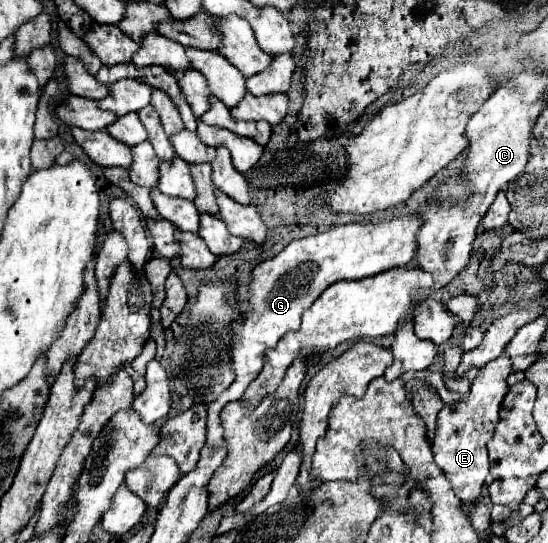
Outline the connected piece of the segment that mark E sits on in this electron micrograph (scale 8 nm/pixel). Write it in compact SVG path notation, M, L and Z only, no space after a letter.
M500 356L492 362L488 362L488 366L478 370L478 376L476 376L466 400L456 402L450 408L446 406L438 414L438 428L436 428L436 436L432 442L434 462L444 470L446 478L450 480L450 484L454 488L454 494L458 494L458 498L462 498L462 502L464 502L462 510L466 514L472 508L472 500L480 496L484 480L488 476L490 460L488 460L488 452L486 452L486 442L492 438L494 428L500 418L498 410L508 392L508 384L506 384L508 374L510 374L508 356Z

